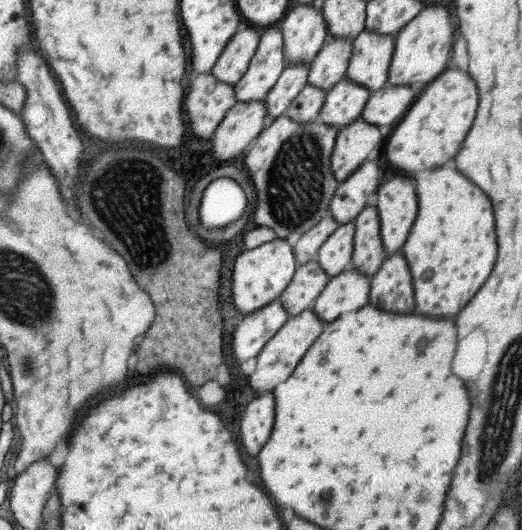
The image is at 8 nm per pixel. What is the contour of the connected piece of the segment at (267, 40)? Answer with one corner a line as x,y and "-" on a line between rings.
271,25
261,29
257,47
243,77
233,84
235,101
262,100
285,66
279,27

